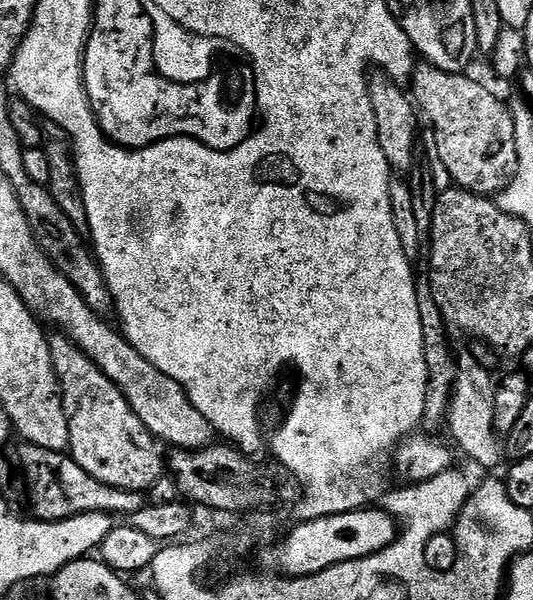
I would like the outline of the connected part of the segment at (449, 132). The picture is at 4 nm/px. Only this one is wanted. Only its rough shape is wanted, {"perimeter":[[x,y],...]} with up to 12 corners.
{"perimeter":[[419,62],[409,95],[458,187],[517,170],[515,118],[470,75]]}

